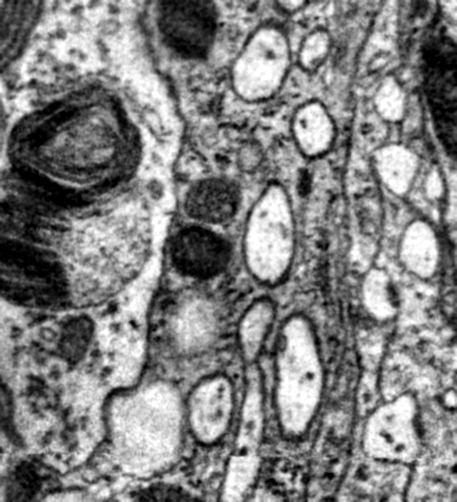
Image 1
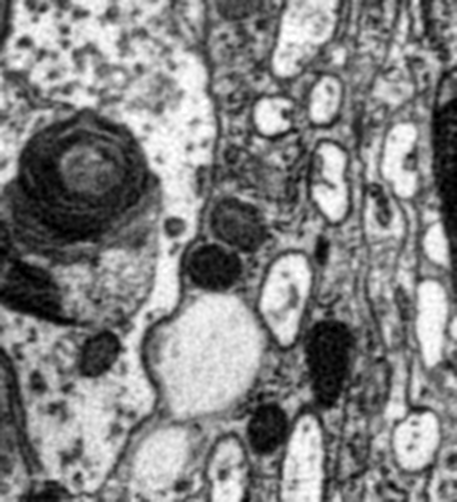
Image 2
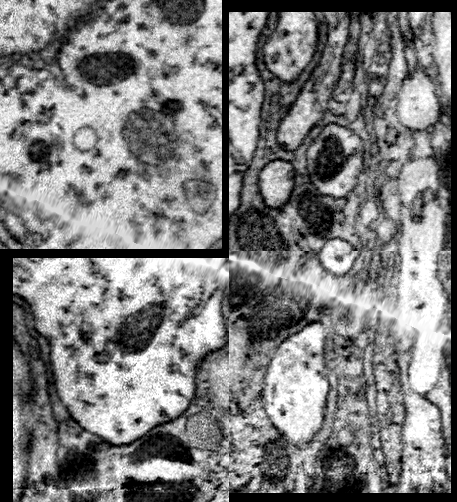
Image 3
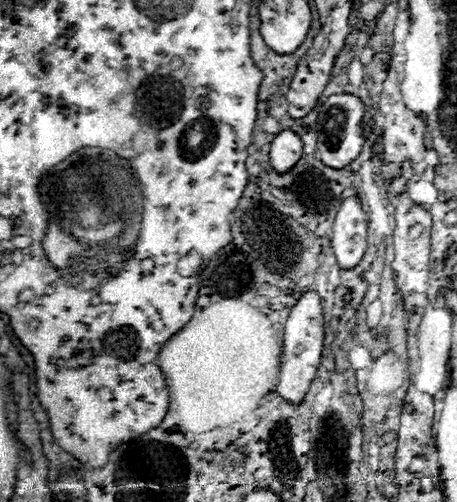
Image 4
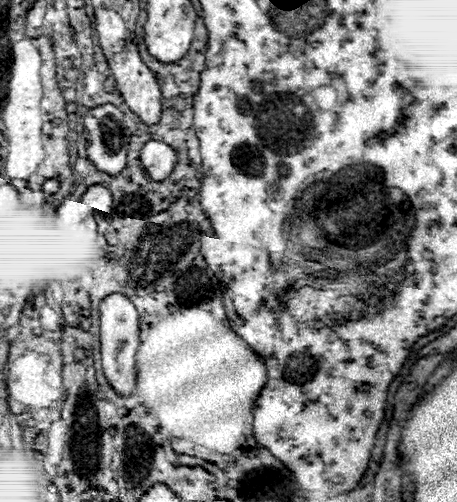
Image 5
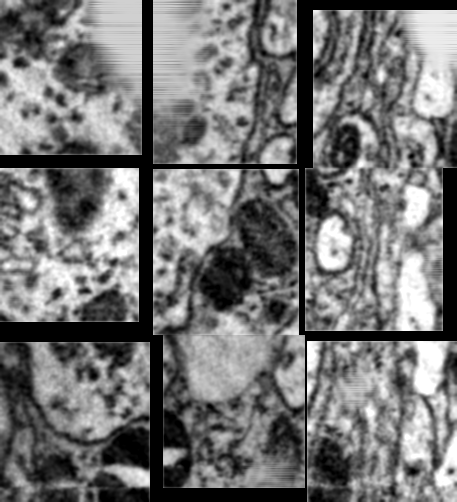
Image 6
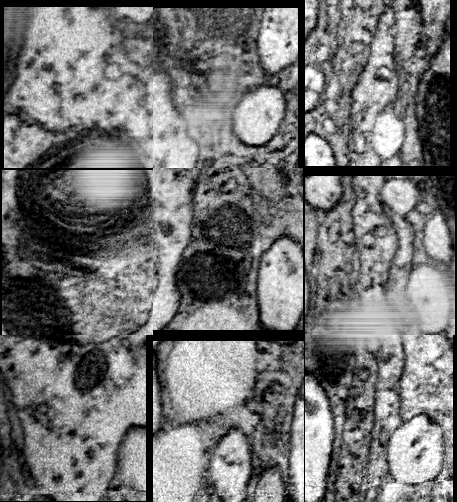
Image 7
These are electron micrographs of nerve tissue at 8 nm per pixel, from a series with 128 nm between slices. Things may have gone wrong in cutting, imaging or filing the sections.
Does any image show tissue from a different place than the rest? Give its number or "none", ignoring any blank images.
none

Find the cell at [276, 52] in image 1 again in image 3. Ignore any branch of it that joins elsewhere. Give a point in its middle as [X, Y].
[277, 181]

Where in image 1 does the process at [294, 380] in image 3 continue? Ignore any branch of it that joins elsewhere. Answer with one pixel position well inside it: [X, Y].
[269, 245]

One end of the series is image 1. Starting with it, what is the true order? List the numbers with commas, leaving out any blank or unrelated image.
1, 7, 2, 5, 4, 6, 3

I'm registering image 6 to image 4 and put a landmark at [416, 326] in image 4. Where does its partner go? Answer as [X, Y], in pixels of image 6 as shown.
[395, 322]

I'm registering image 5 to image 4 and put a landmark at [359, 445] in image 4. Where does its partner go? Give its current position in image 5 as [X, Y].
[57, 457]

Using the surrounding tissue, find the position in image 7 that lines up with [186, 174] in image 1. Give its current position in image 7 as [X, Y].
[191, 203]

